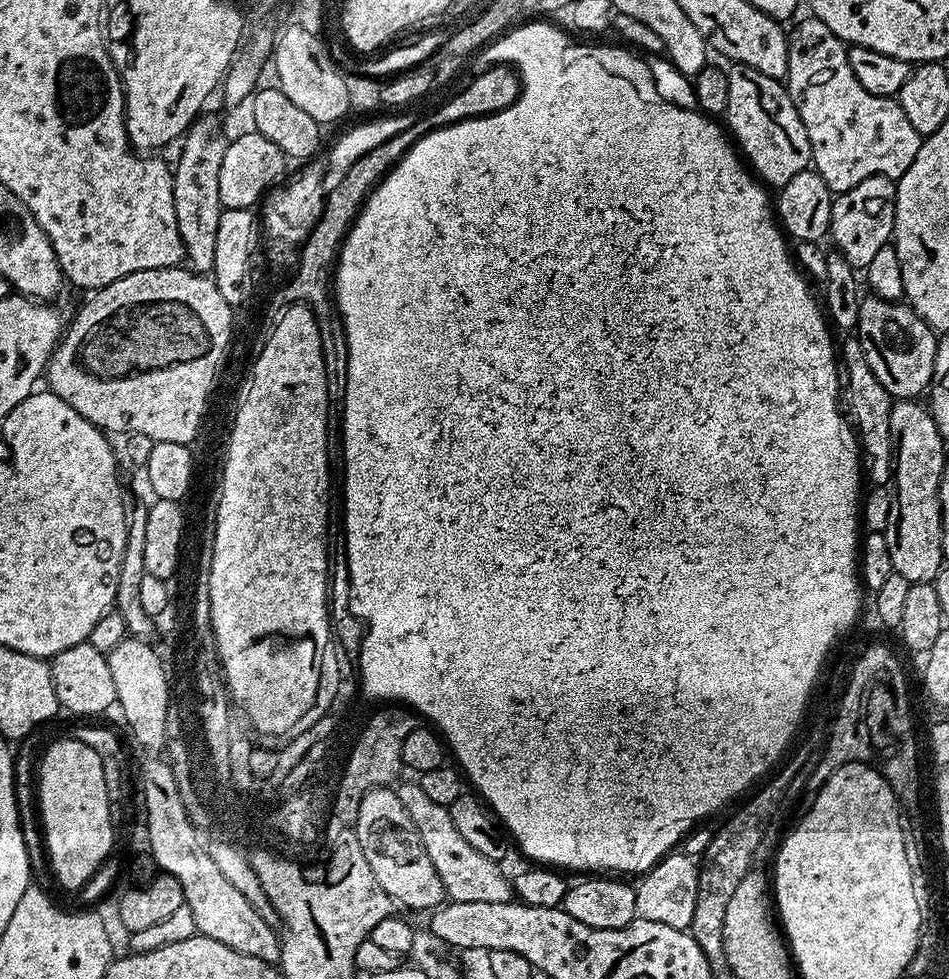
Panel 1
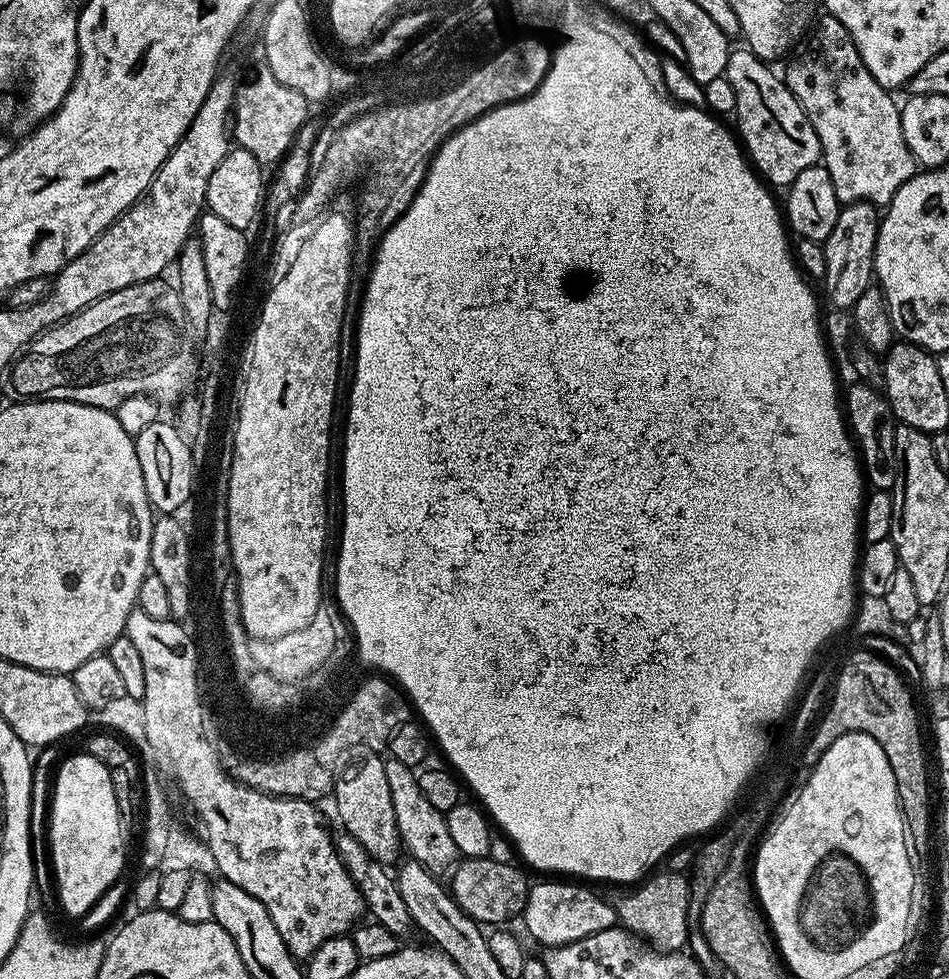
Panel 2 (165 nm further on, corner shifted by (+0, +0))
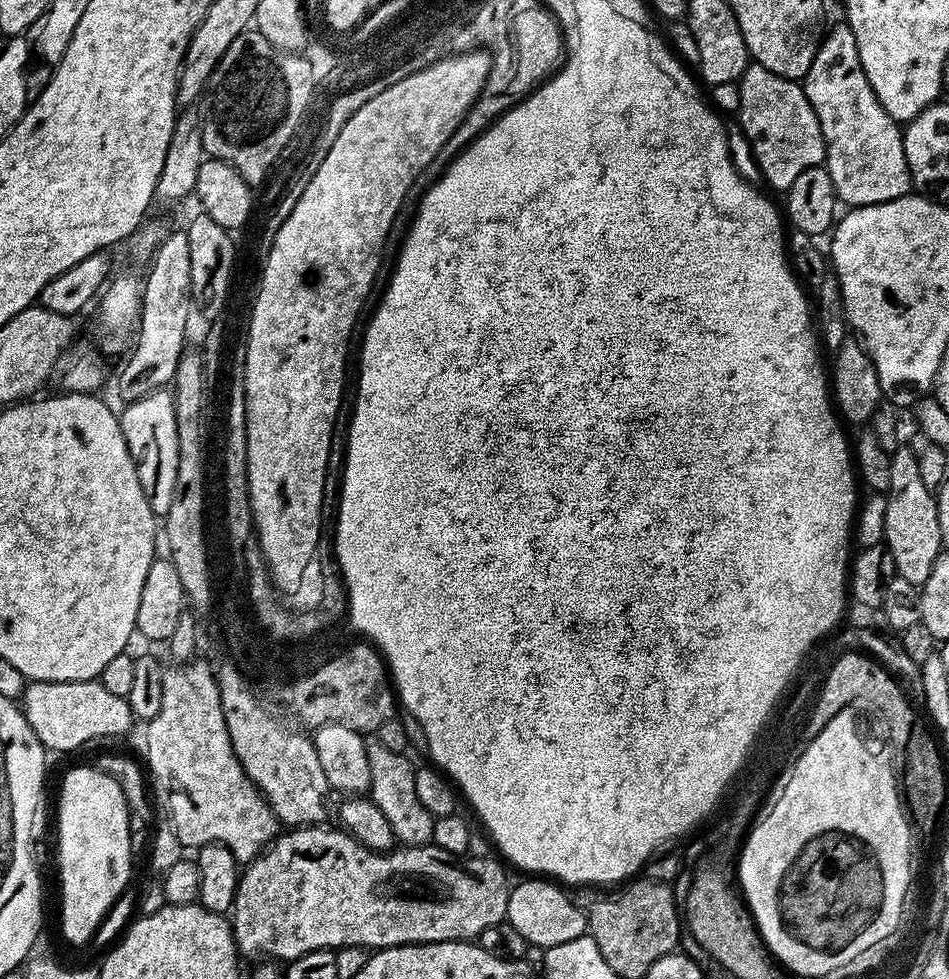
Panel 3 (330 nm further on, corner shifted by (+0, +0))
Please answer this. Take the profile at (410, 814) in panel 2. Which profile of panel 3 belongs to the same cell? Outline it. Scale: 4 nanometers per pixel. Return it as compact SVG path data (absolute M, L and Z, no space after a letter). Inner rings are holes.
M375 742L368 744L368 757L372 779L370 799L376 803L378 810L382 810L382 814L386 814L397 841L404 846L431 845L434 817L430 810L426 810L426 806L422 806L422 802L418 802L418 794L414 791L416 768L407 760L409 757L402 752L386 750L386 746Z

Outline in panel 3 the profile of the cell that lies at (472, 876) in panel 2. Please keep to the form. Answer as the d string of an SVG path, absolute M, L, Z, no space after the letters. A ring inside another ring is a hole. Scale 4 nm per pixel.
M293 827L291 830L281 831L254 861L257 869L259 867L264 869L249 882L248 889L244 892L244 912L264 931L265 938L276 947L273 949L284 954L289 954L288 952L299 954L323 944L343 946L350 943L366 943L373 946L387 946L398 944L402 940L463 940L468 942L476 938L472 936L483 937L490 930L509 923L512 914L514 883L512 884L512 876L508 873L509 865L503 859L468 860L469 858L455 856L435 846L400 846L390 852L375 852L362 846L362 842L358 842L339 827L336 827L337 829L328 827Z

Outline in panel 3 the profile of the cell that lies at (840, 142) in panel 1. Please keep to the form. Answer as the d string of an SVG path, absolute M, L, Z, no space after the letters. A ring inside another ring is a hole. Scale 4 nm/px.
M846 22L827 29L820 49L810 62L802 87L824 135L826 167L841 205L861 208L890 202L913 191L910 170L903 149L901 125L886 110L862 70L854 30Z

